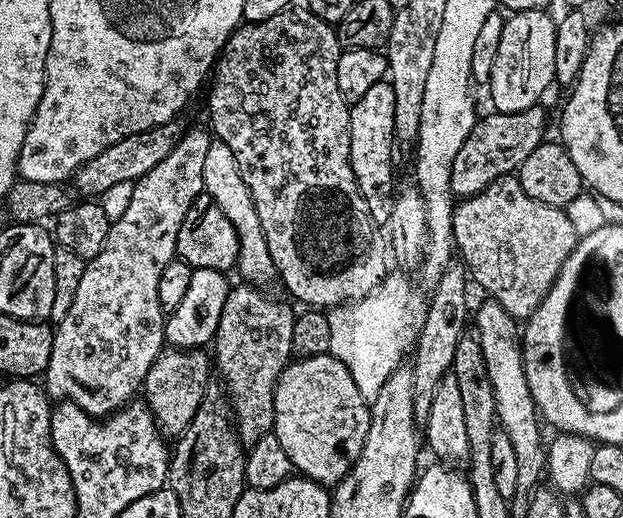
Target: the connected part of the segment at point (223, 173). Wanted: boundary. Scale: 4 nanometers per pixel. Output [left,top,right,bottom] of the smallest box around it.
[202,140,277,283]

